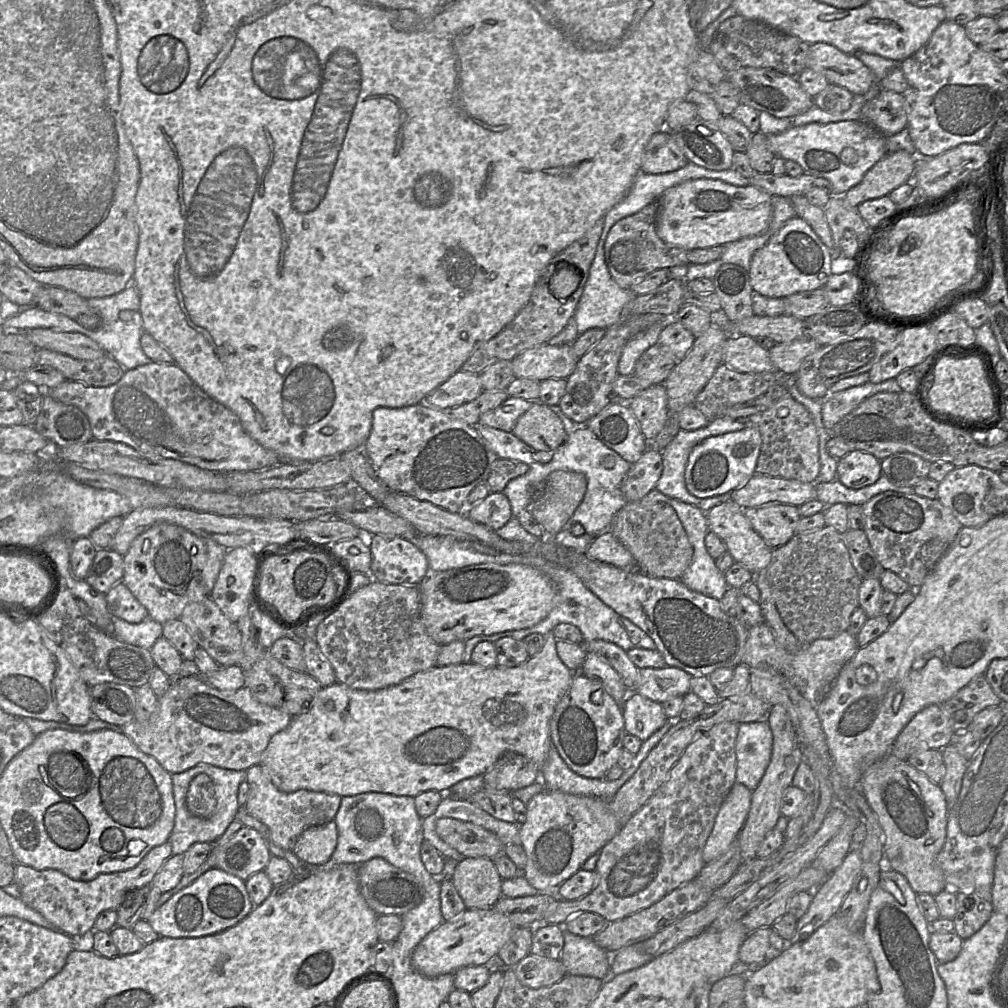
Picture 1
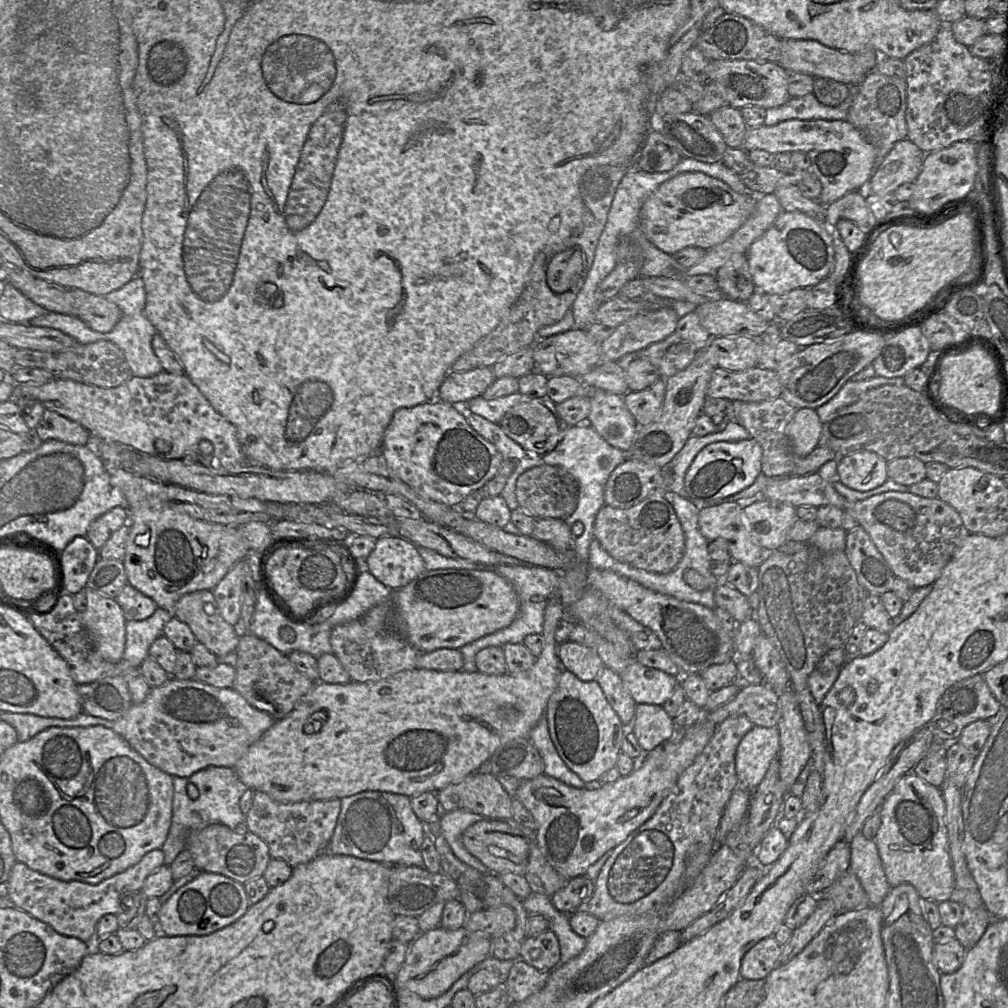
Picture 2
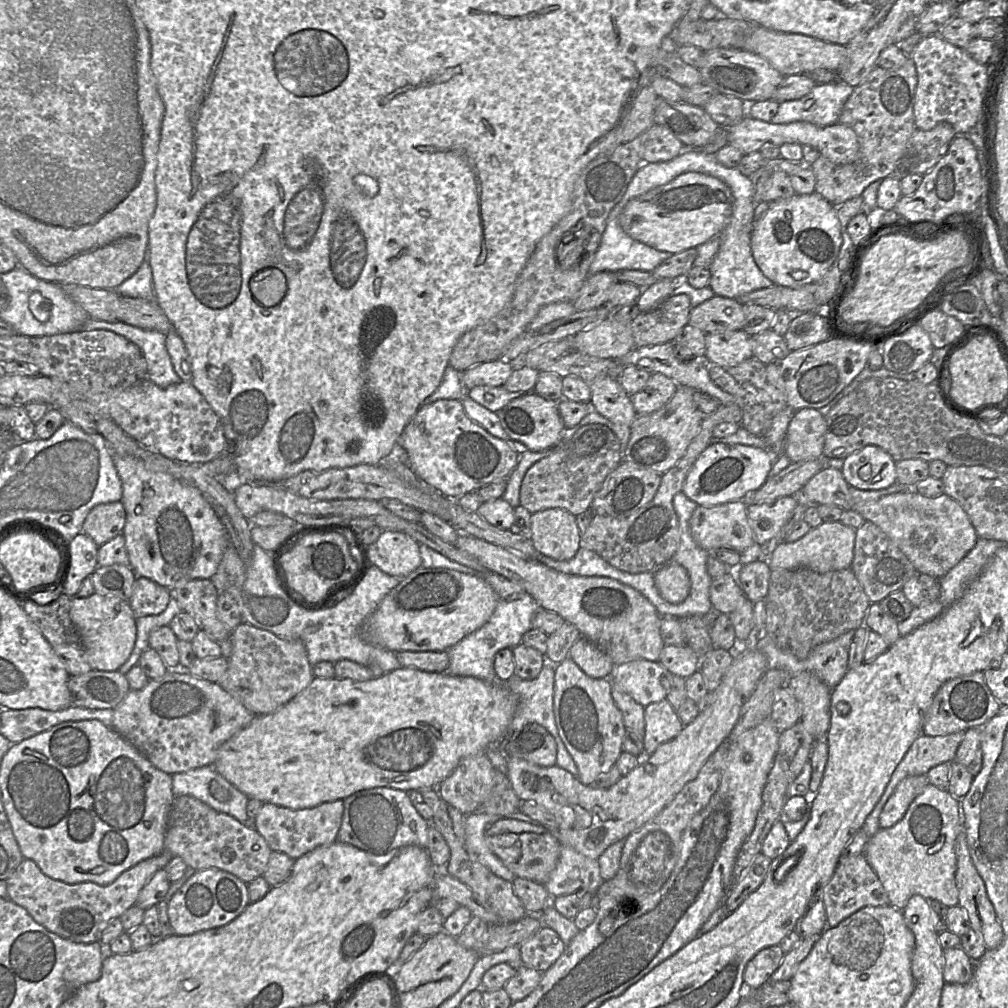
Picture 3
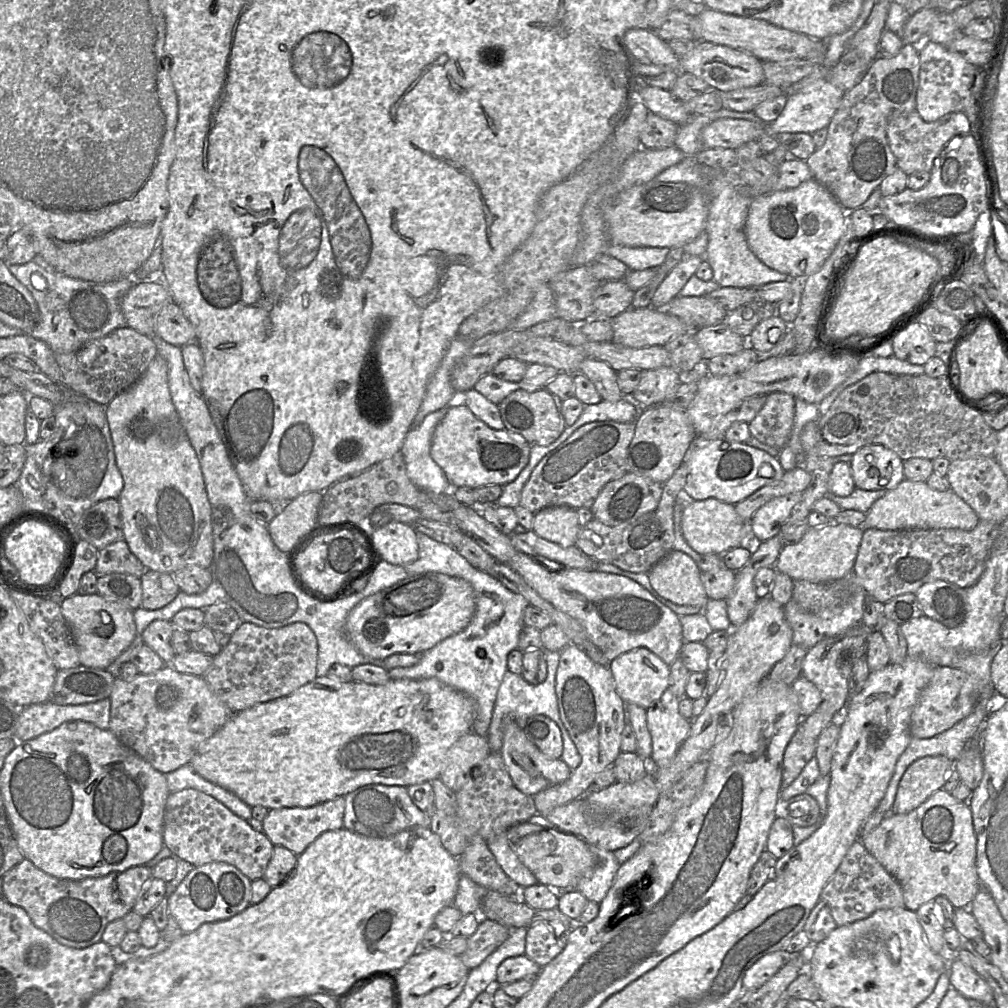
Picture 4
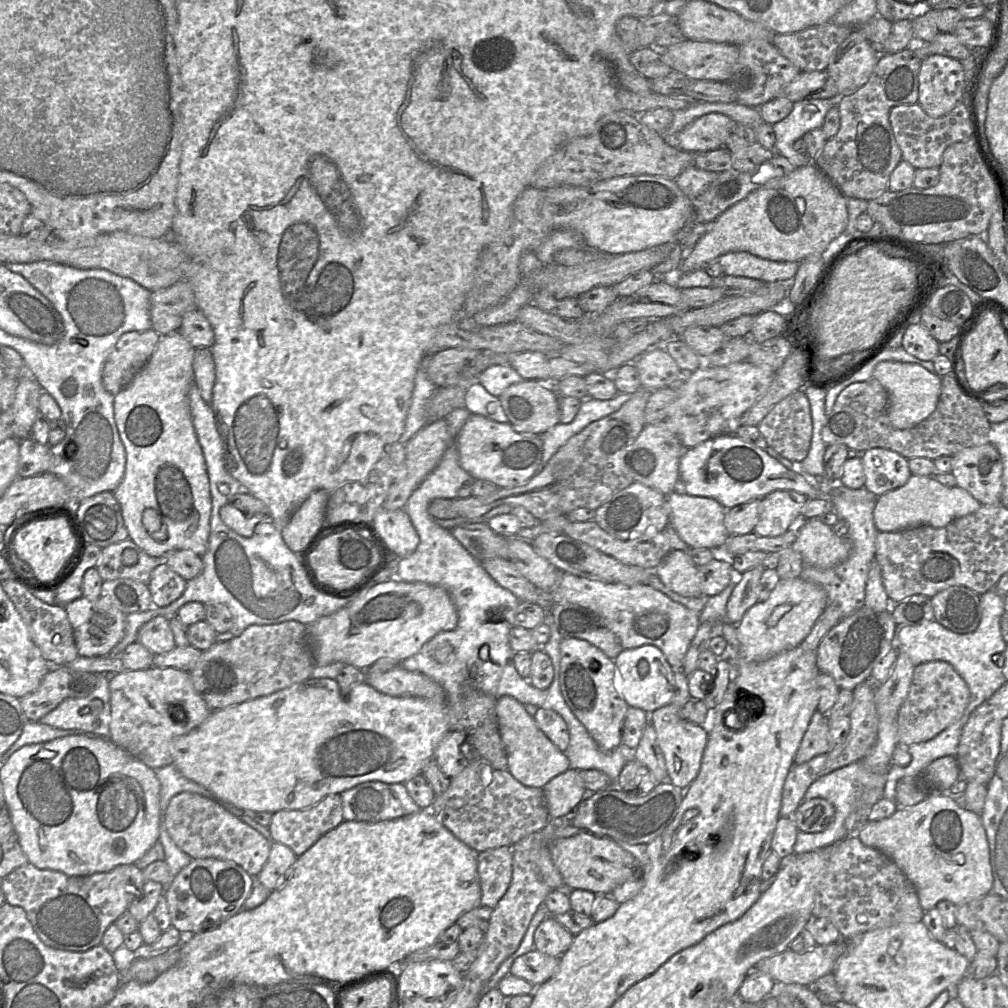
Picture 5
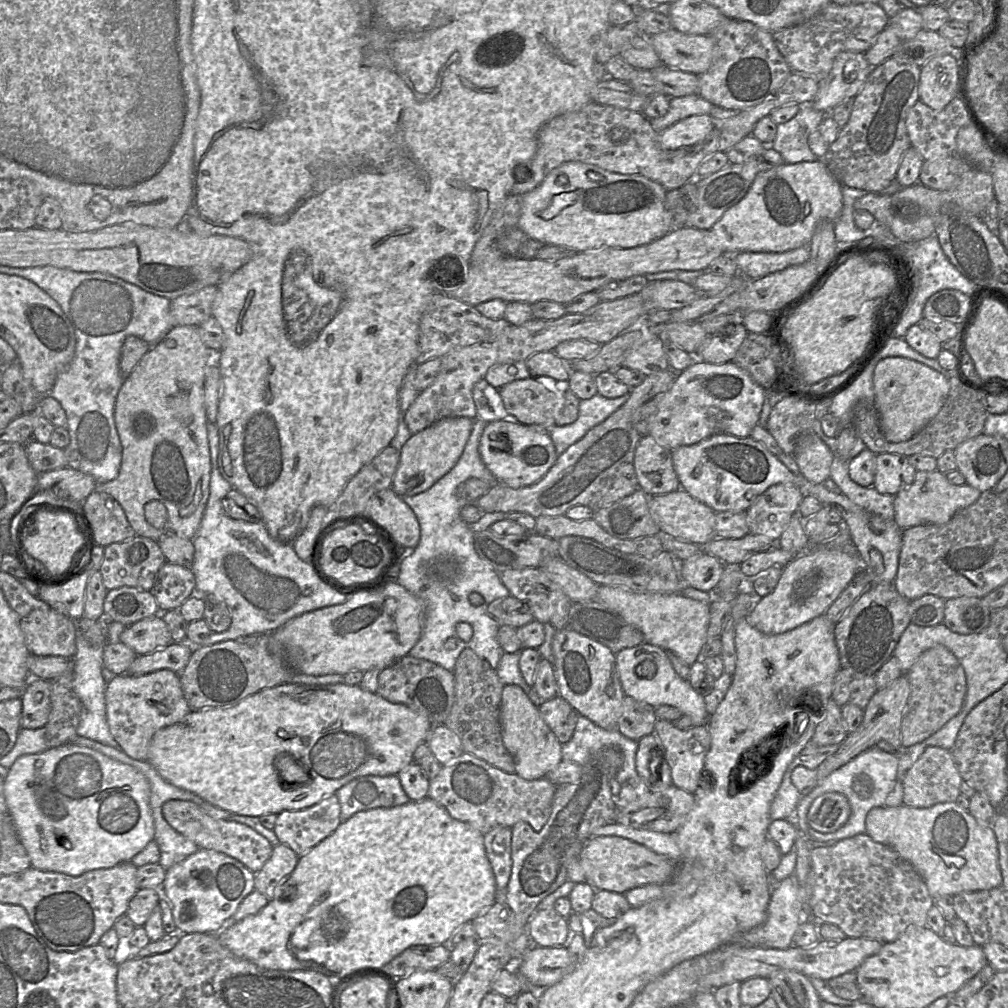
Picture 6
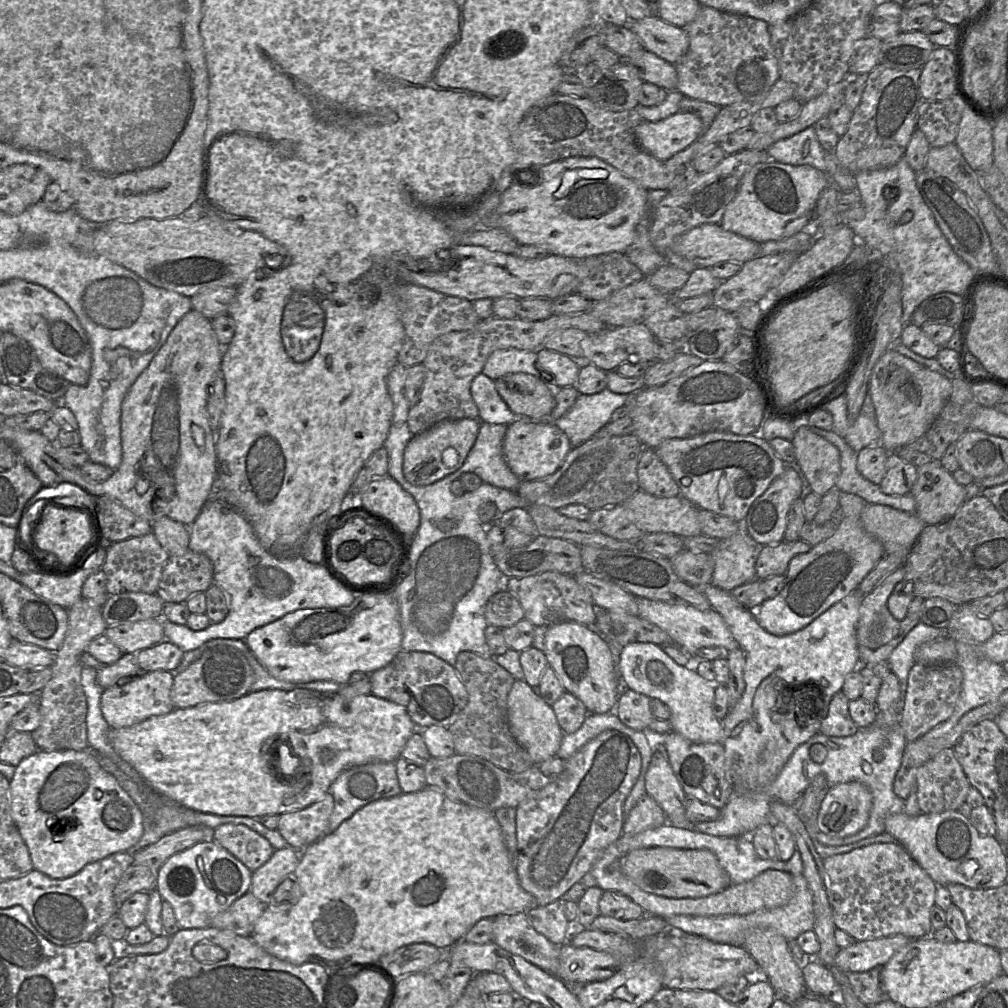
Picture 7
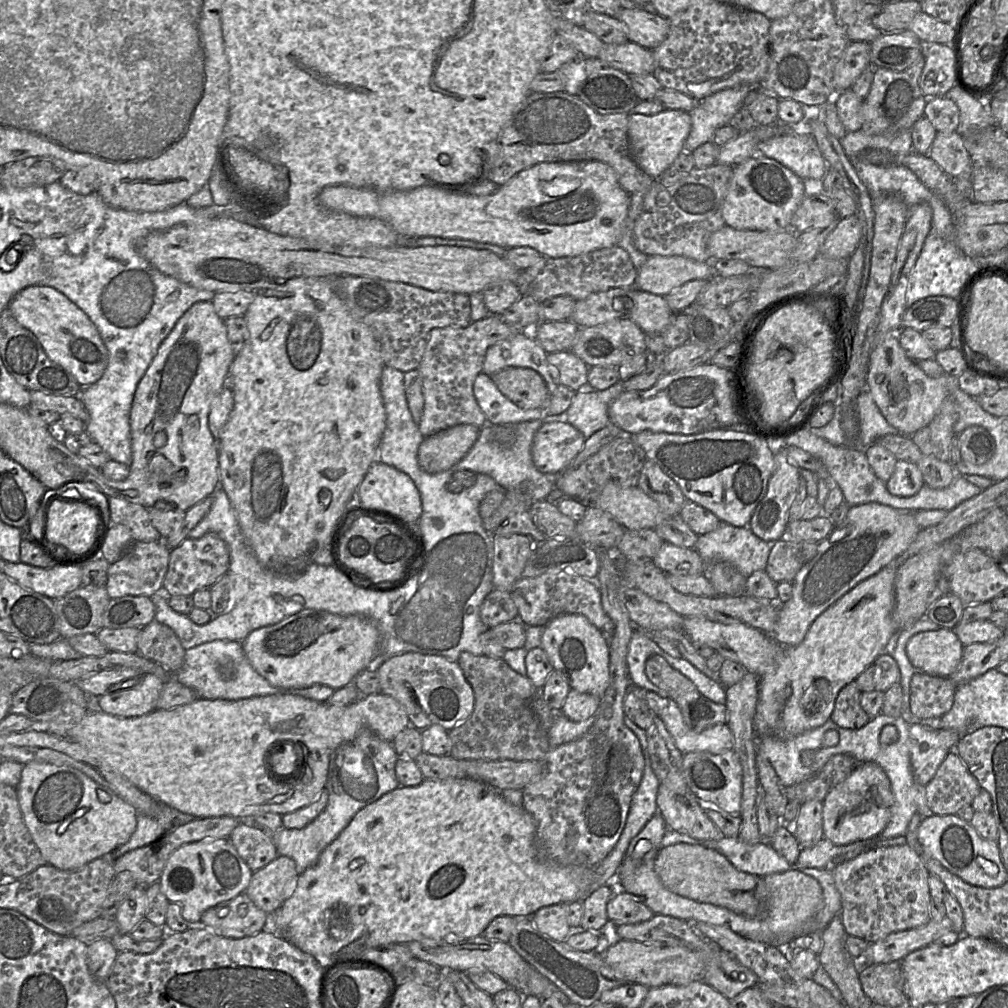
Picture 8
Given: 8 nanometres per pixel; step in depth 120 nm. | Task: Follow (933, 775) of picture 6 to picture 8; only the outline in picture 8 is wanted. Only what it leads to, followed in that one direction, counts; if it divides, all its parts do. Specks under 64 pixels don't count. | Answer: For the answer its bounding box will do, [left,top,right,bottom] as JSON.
[926,751,981,815]

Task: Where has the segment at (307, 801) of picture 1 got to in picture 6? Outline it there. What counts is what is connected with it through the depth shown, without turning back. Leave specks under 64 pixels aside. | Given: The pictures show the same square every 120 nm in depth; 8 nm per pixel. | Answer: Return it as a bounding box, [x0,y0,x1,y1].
[273,794,340,856]

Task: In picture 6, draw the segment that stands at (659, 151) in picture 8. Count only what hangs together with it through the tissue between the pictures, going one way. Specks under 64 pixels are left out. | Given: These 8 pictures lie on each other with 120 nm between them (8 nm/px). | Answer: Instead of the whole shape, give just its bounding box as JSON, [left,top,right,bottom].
[659,115,713,150]

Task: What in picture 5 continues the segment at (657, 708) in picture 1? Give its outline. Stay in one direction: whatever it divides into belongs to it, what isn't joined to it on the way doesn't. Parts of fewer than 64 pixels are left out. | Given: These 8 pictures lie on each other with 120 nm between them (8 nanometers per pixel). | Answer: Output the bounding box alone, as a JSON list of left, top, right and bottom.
[649,670,708,790]

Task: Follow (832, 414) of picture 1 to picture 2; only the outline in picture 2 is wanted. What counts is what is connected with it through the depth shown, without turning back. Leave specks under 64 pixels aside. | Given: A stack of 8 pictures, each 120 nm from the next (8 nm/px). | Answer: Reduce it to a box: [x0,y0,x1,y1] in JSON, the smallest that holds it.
[815,376,904,424]

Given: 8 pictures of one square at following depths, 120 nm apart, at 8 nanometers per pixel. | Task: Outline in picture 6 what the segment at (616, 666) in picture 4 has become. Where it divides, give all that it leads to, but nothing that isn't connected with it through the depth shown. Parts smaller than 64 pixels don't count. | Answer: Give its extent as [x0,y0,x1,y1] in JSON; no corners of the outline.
[616,642,710,727]

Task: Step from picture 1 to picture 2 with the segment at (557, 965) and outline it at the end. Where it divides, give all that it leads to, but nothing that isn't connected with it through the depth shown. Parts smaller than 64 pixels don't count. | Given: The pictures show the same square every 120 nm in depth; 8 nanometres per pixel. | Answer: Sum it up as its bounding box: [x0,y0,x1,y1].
[506,958,550,1002]

